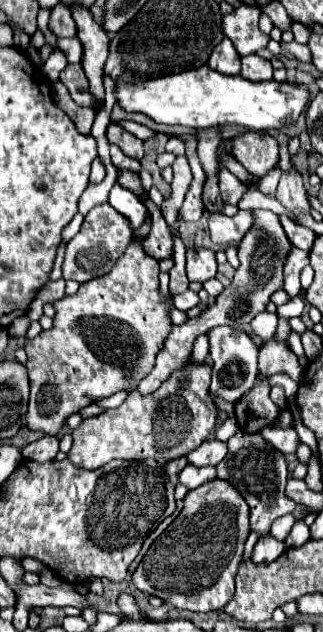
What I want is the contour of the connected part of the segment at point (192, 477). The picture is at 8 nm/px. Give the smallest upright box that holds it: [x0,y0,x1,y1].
[179,465,215,489]

